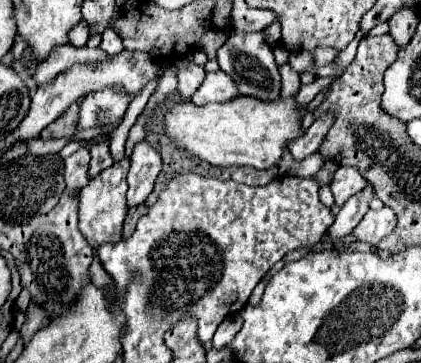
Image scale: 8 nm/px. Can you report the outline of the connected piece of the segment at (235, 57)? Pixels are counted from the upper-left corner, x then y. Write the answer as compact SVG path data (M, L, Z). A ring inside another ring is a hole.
M264 31L256 33L232 33L230 39L218 49L218 63L224 73L228 73L240 95L250 95L262 101L276 101L280 97L280 73L274 61L272 47L266 43Z

